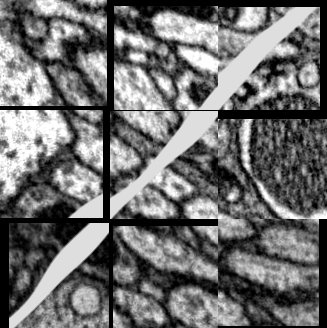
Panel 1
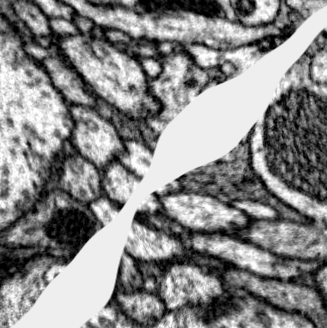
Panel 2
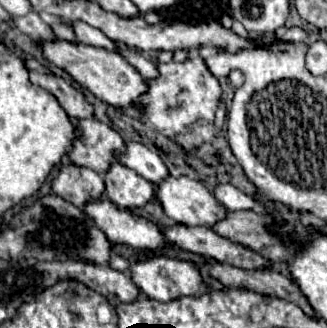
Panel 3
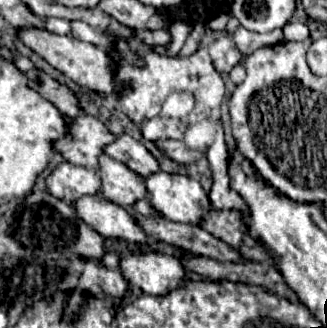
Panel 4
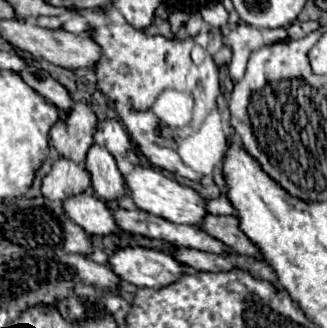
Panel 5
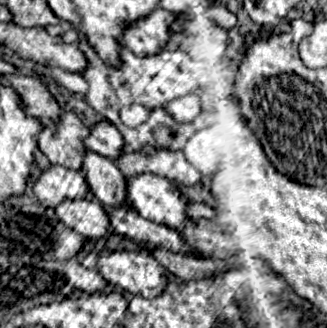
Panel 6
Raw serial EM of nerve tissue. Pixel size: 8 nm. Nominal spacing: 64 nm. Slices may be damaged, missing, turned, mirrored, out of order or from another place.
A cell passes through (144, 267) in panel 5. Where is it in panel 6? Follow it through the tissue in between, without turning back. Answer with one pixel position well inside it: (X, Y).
(134, 272)

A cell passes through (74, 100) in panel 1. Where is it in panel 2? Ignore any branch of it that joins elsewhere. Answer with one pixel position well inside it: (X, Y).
(69, 81)

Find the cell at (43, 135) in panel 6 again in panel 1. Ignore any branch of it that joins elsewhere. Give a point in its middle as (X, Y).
(98, 148)

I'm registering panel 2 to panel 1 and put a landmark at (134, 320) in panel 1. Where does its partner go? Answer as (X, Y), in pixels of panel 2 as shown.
(148, 324)

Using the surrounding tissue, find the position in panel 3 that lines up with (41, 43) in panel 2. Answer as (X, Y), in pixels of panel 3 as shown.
(53, 61)

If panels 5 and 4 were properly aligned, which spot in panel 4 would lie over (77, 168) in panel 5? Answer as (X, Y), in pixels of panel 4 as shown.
(79, 170)

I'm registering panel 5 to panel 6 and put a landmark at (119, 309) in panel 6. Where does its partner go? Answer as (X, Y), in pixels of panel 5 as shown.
(124, 303)

